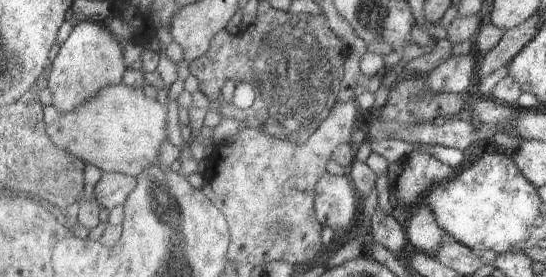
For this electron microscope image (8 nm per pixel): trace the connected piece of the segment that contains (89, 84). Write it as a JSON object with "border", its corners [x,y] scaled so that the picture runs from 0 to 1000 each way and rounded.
{"border":[[[172,65],[137,72],[132,116],[110,166],[93,227],[93,253],[86,264],[97,383],[115,404],[130,404],[170,354],[185,318],[200,303],[218,303],[225,289],[225,260],[233,260],[233,238],[229,188],[214,152],[214,134],[192,83],[178,87]]]}

